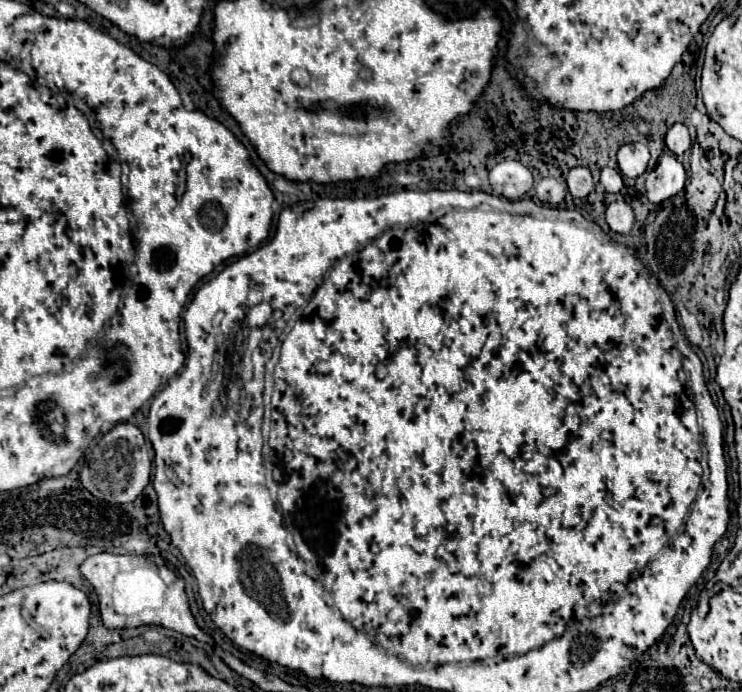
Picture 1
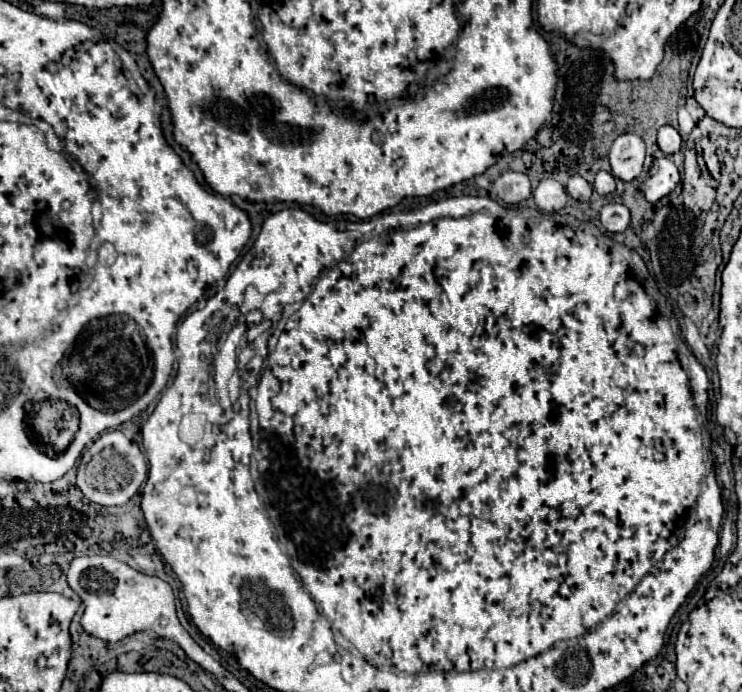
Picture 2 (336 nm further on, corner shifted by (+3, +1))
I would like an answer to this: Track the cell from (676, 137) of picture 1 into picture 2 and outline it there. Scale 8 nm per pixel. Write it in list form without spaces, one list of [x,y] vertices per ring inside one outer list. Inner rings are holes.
[[[662,126],[662,128],[658,130],[658,146],[660,146],[660,150],[662,150],[664,154],[674,154],[674,152],[678,152],[680,146],[682,146],[682,138],[680,138],[678,130],[672,128],[672,126]]]

